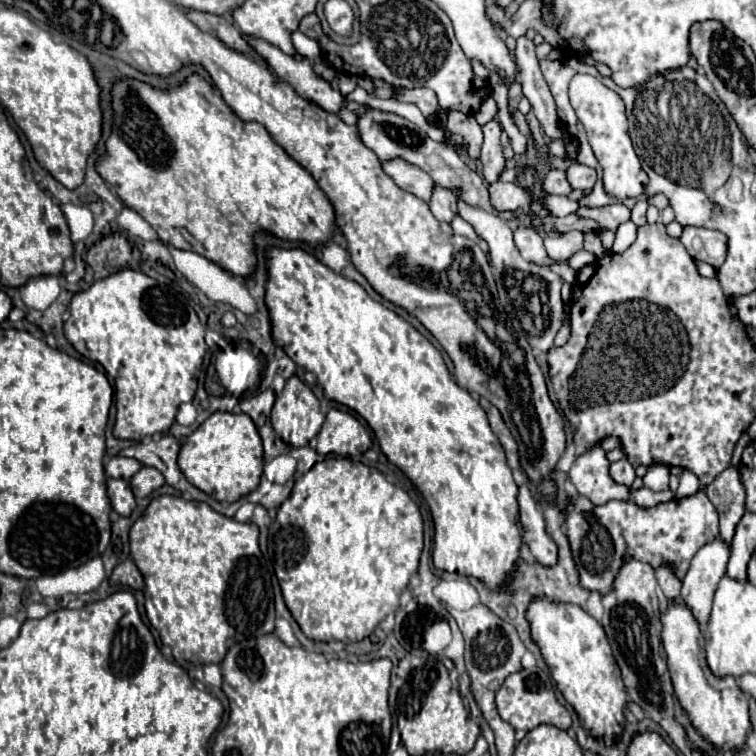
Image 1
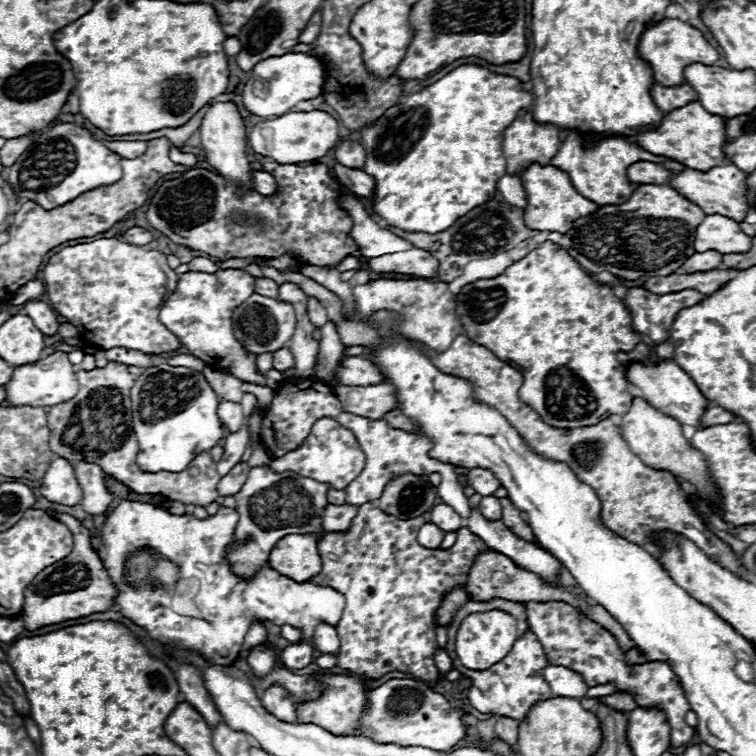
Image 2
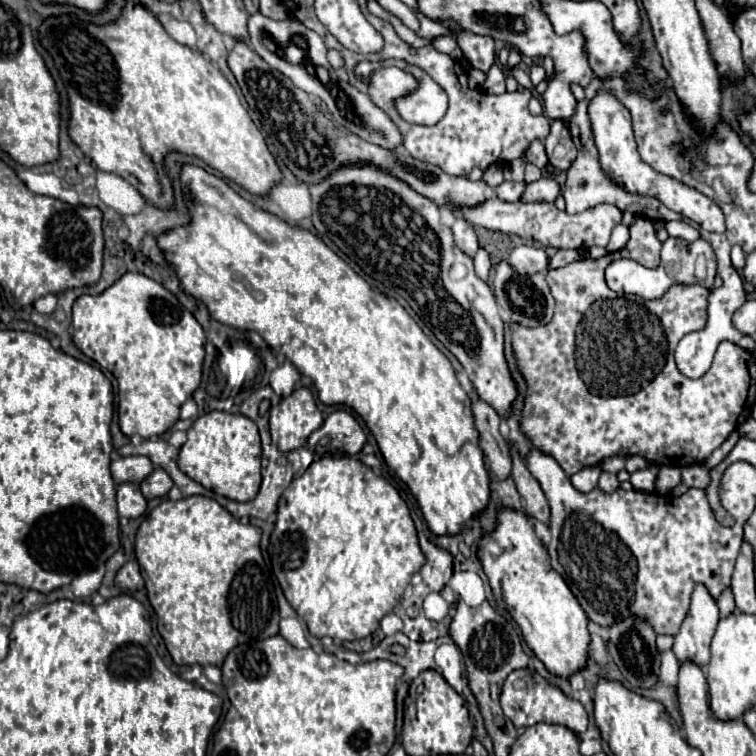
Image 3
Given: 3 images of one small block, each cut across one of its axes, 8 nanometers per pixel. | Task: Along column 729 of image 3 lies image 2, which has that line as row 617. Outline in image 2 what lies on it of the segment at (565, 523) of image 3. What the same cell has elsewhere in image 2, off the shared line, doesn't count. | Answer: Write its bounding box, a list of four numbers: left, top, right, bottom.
[524,602,696,748]

